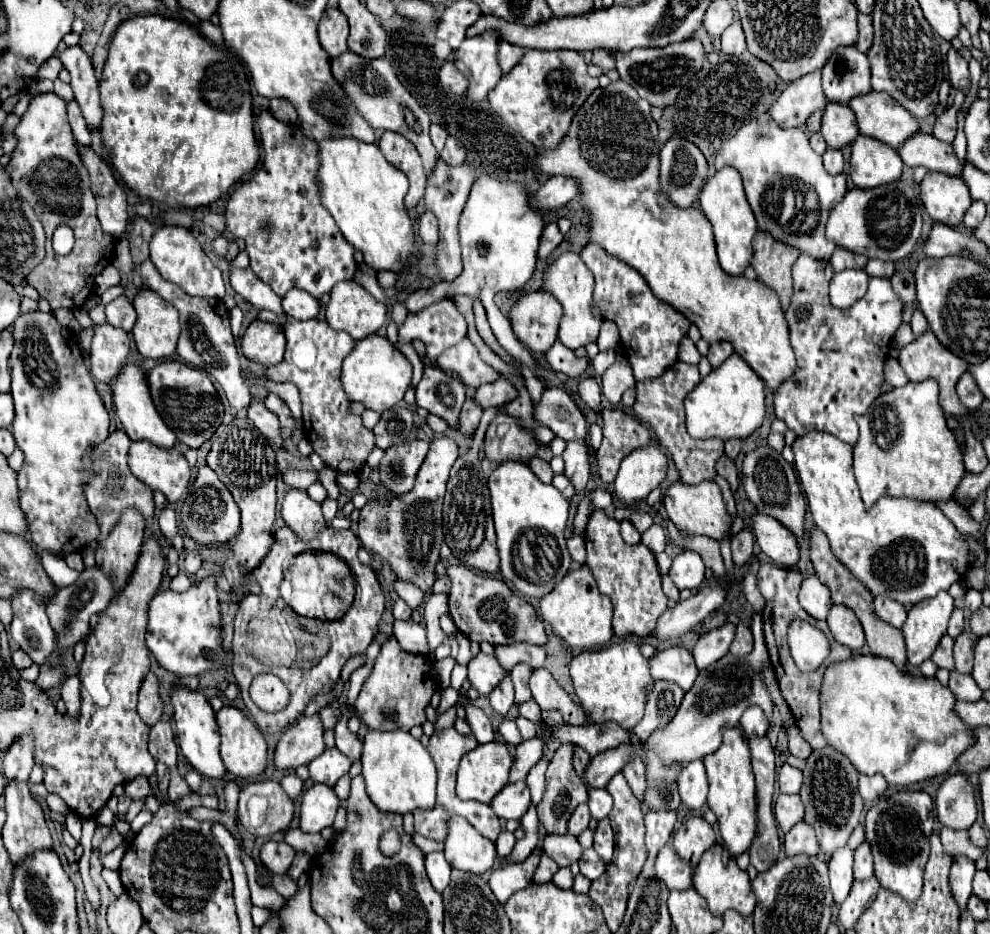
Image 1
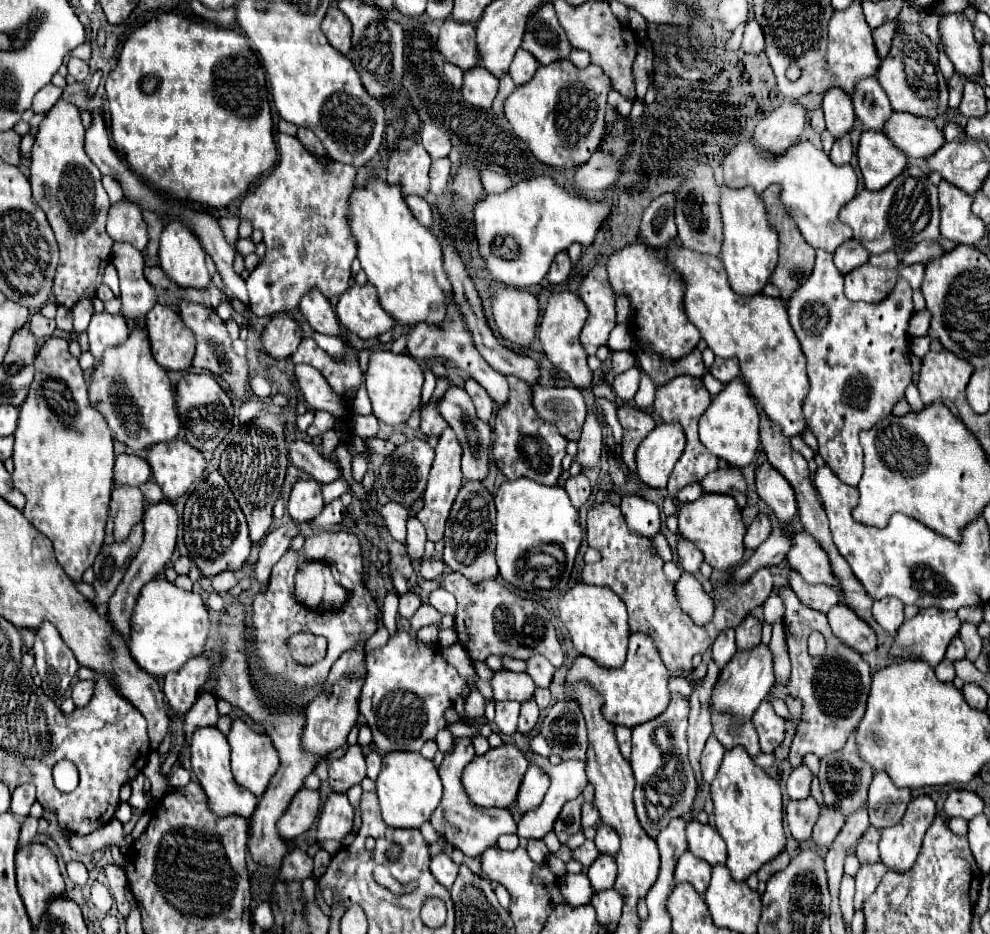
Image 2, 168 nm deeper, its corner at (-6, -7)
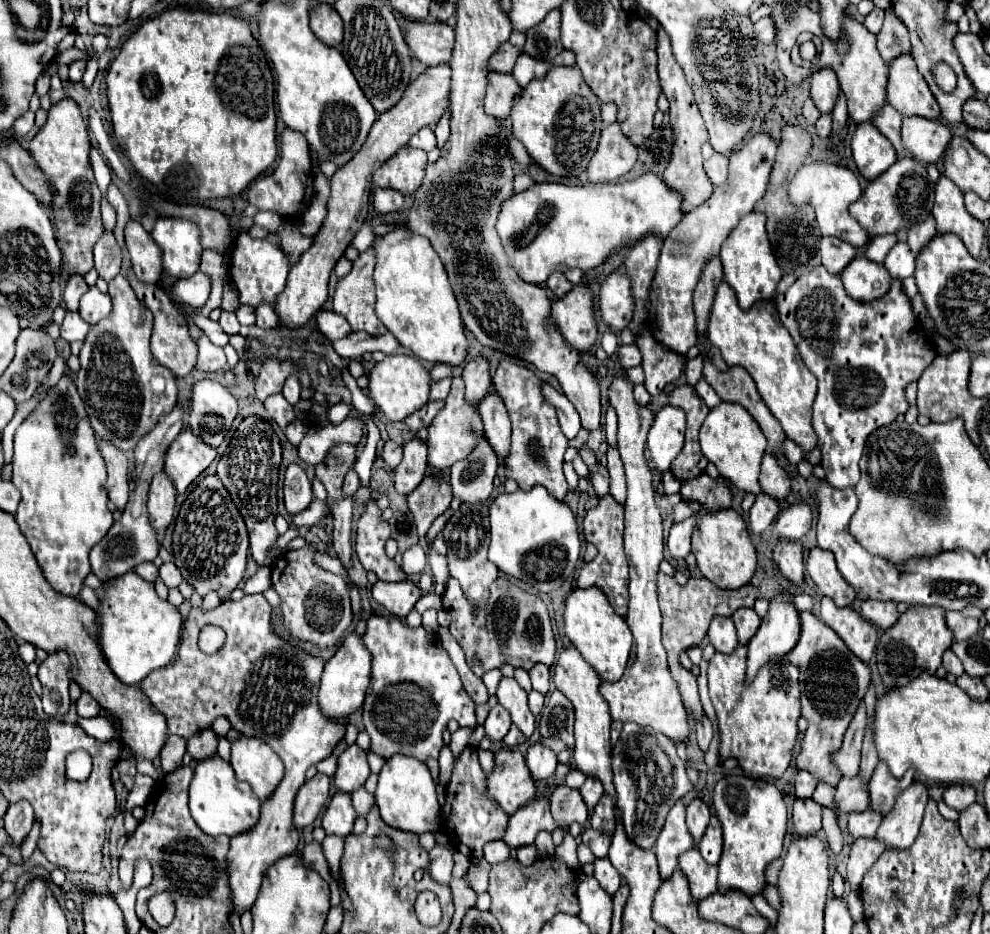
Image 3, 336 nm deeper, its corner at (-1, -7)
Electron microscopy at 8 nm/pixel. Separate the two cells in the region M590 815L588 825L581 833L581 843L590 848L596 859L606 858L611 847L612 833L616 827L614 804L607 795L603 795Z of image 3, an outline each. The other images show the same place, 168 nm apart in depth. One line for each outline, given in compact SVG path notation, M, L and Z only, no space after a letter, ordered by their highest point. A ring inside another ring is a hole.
M603 795L599 799L599 803L595 805L595 809L591 811L590 815L588 826L593 827L595 831L607 833L608 835L614 833L616 827L614 804L608 799L607 795Z
M585 826L581 833L581 843L590 848L590 852L598 858L608 857L612 835L595 831L593 827Z

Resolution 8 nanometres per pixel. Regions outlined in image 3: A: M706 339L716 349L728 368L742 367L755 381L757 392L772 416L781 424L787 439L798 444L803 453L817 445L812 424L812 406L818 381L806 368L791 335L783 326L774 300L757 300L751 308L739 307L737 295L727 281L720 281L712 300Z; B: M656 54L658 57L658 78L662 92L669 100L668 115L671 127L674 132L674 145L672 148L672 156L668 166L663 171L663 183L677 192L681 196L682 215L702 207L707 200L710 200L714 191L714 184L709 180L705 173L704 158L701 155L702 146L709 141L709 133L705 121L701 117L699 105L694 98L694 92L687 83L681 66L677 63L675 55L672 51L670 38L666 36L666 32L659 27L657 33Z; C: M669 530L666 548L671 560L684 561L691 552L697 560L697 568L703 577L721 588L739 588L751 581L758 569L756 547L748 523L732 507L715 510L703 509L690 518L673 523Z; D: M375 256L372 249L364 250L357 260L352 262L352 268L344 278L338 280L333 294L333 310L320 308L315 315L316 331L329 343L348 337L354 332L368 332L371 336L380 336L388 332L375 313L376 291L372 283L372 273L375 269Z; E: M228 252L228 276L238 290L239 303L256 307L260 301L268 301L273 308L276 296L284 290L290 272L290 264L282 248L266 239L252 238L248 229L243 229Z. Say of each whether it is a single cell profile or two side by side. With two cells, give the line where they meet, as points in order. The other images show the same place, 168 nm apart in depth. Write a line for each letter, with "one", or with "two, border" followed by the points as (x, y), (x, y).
A: one
B: one
C: two, border (694, 515), (695, 523), (691, 530), (692, 551)
D: two, border (332, 310), (339, 313), (346, 320), (352, 332)
E: one

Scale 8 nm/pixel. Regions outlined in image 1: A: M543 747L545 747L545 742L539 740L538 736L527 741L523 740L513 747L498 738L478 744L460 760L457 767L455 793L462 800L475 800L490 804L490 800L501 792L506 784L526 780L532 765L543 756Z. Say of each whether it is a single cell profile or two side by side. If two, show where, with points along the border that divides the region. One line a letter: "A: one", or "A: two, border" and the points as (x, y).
A: two, border (512, 747), (512, 763), (507, 776), (509, 782)

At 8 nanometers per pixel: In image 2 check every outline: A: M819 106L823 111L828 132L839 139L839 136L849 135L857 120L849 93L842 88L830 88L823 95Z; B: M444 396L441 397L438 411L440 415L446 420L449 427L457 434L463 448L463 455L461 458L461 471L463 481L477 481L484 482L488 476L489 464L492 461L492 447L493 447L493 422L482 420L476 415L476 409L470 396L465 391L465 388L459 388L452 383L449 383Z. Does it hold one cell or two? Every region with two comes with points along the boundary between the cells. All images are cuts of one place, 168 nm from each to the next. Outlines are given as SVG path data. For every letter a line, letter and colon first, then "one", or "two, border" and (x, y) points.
A: one
B: one

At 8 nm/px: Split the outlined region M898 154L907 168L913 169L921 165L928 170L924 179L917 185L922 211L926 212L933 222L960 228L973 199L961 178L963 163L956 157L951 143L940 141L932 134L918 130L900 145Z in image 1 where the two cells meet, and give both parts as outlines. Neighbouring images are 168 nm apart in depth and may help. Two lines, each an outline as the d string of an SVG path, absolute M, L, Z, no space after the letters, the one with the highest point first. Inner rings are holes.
M920 130L907 137L906 141L900 145L898 154L905 166L909 169L915 166L925 167L928 172L942 172L948 175L961 176L963 170L963 163L956 157L951 143L940 141L932 134L923 133Z
M928 172L917 185L922 211L933 222L960 228L973 199L961 176Z

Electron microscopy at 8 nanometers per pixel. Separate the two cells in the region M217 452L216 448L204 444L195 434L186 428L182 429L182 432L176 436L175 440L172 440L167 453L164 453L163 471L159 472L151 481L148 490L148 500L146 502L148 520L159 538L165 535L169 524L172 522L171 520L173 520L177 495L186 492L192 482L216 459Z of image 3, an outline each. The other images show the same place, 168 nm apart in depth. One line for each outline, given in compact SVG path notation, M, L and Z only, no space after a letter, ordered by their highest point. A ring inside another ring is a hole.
M182 429L164 453L163 471L179 495L186 492L192 482L217 457L216 448L204 444L195 434Z
M159 472L151 481L146 502L148 520L159 538L165 535L171 520L173 520L177 495L175 486L165 472Z

